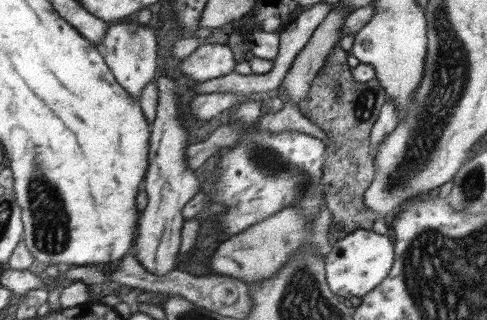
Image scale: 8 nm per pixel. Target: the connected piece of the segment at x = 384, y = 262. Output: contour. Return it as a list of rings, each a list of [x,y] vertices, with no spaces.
[[[372,229],[353,230],[344,238],[332,242],[324,258],[325,281],[336,296],[346,299],[351,296],[361,298],[386,278],[386,274],[392,268],[392,262],[394,262],[393,244],[386,234],[376,234]]]

